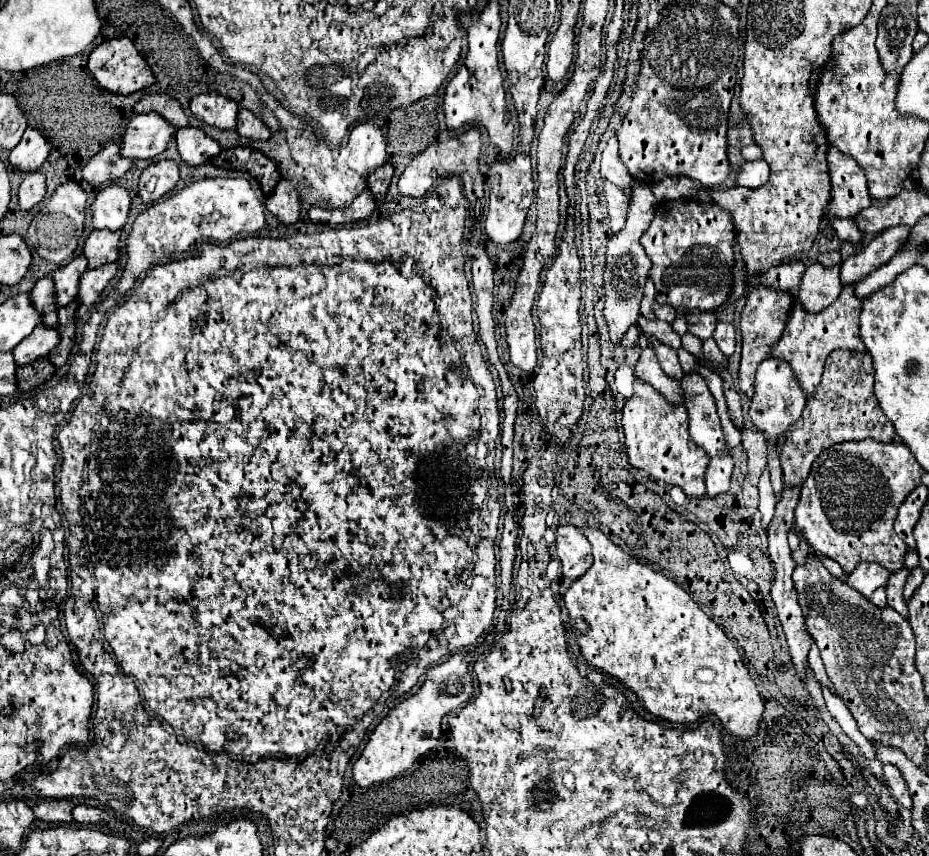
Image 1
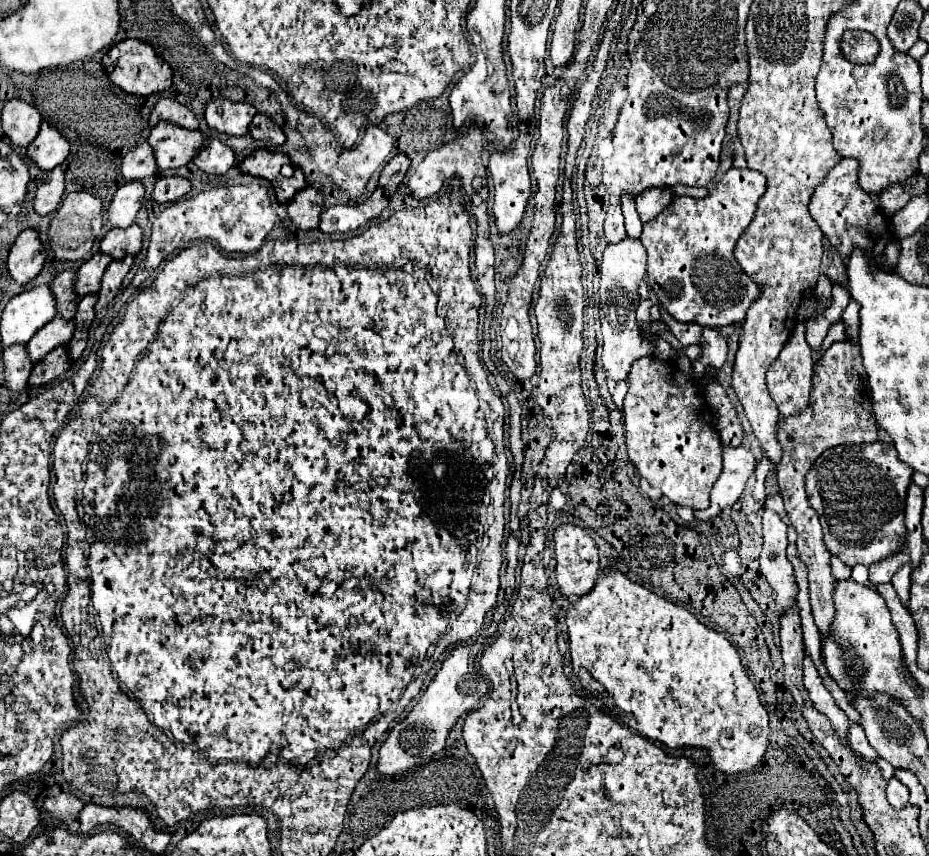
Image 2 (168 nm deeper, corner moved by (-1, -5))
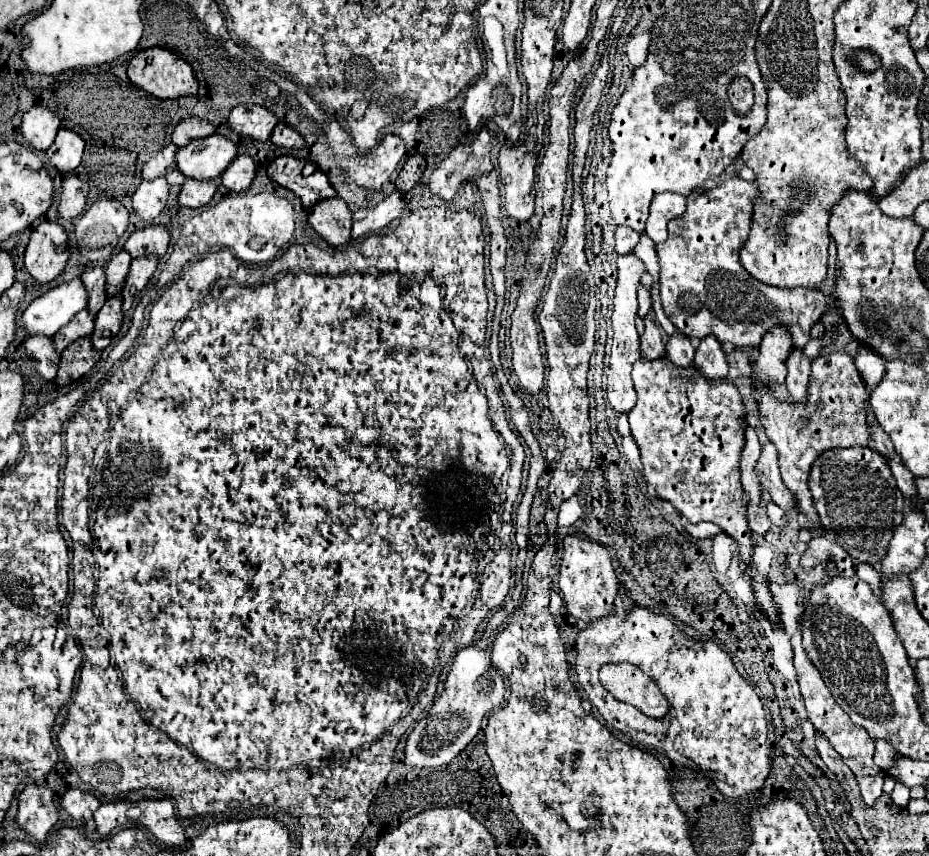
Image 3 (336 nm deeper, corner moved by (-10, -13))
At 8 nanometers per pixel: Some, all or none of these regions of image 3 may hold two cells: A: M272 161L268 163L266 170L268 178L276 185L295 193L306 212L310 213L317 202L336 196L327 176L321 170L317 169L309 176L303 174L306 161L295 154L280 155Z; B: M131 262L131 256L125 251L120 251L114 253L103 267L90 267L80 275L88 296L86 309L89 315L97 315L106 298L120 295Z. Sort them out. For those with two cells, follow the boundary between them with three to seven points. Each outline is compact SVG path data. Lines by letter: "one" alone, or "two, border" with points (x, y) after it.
A: one
B: two, border (103, 266), (105, 277), (104, 291), (107, 297)

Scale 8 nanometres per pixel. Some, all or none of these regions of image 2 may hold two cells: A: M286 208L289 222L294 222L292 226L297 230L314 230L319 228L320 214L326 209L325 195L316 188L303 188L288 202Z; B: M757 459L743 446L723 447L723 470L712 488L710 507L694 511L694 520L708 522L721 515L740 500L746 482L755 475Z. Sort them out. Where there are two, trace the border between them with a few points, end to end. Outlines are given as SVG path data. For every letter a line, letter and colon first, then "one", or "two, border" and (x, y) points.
A: one
B: one

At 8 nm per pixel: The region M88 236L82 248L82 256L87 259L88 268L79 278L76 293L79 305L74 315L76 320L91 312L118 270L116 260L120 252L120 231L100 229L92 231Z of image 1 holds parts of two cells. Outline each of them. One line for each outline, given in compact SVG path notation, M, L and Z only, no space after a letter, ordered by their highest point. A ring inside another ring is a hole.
M100 229L92 231L83 244L82 256L88 262L88 269L116 262L120 252L120 231Z
M117 262L105 264L95 269L86 269L79 278L78 293L76 293L77 311L74 319L88 315L93 306L98 302L101 293L110 283L116 271L118 270Z

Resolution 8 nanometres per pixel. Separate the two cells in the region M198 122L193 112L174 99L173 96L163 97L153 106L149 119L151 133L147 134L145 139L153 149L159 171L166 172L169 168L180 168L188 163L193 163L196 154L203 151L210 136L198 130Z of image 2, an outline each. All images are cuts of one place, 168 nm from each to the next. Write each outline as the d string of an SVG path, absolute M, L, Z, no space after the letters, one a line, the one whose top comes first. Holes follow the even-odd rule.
M173 96L163 97L153 106L149 124L154 127L159 122L171 122L171 124L176 124L190 131L199 129L199 121L193 112L174 99Z
M159 122L156 126L151 127L151 133L147 135L145 139L153 149L159 171L164 172L169 168L180 168L188 163L193 163L194 157L199 154L199 151L203 151L204 145L207 145L210 137L200 130L185 130L176 124L171 124L171 122Z

